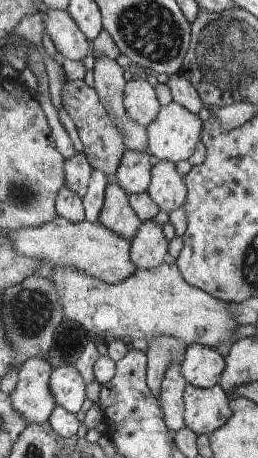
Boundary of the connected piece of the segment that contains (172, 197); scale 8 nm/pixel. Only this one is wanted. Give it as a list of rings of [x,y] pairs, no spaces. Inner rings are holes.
[[[155,161],[150,173],[148,196],[159,211],[167,213],[184,206],[187,197],[184,178],[176,172],[176,166],[168,161]]]

